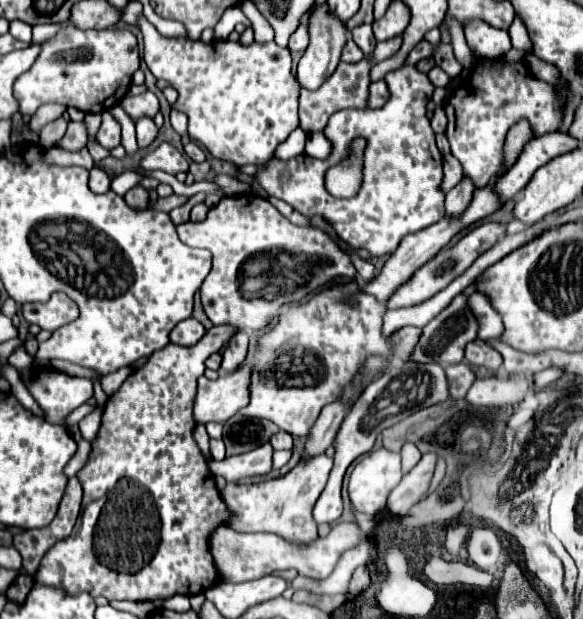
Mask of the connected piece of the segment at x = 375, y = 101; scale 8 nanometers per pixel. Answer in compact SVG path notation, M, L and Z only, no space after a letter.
M382 79L382 81L374 81L374 83L370 85L370 99L368 99L368 105L370 105L372 109L382 107L382 105L390 99L388 93L390 93L390 91L388 91L384 79Z

